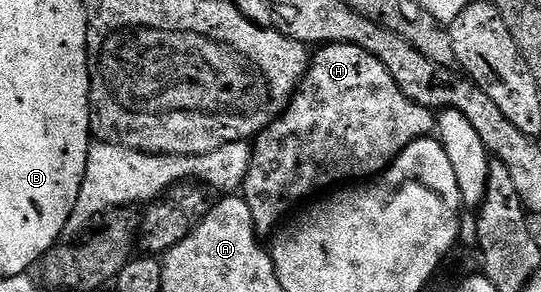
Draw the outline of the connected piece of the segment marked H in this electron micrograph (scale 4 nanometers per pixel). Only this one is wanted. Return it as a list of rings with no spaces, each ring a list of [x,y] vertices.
[[[326,44],[317,52],[320,53],[318,53],[317,56],[315,53],[315,55],[311,57],[308,66],[308,75],[300,81],[296,95],[293,96],[290,103],[288,103],[287,110],[284,111],[269,128],[262,130],[260,135],[255,137],[254,143],[252,144],[250,170],[246,174],[242,185],[242,195],[246,206],[250,206],[250,214],[254,218],[254,226],[256,227],[257,233],[260,234],[264,234],[264,232],[269,232],[269,234],[275,233],[281,221],[289,215],[287,212],[290,211],[295,204],[301,203],[300,205],[303,205],[305,201],[309,199],[307,196],[310,195],[315,188],[329,187],[328,189],[331,189],[333,187],[333,185],[331,186],[332,183],[336,183],[336,186],[340,186],[345,182],[364,182],[369,178],[379,176],[381,172],[387,170],[387,168],[399,158],[402,154],[402,150],[406,150],[406,146],[410,146],[416,140],[431,137],[436,127],[436,116],[434,115],[433,109],[424,108],[418,102],[408,100],[406,94],[402,94],[398,82],[394,82],[390,70],[386,70],[386,66],[382,66],[382,62],[378,62],[378,58],[374,58],[366,50],[362,50],[353,44]]]

